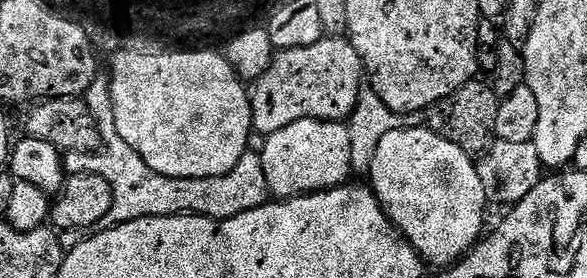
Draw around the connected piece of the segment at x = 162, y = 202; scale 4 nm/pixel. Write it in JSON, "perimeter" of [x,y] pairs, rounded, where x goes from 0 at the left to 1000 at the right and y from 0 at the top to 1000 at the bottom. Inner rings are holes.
{"perimeter":[[[204,500],[194,507],[181,550],[160,547],[152,558],[160,565],[148,568],[143,594],[150,619],[175,629],[193,673],[193,741],[179,781],[181,813],[208,809],[239,781],[290,781],[300,766],[325,766],[339,781],[361,781],[366,795],[385,795],[414,759],[438,752],[460,719],[443,547],[417,550],[390,622],[371,637],[286,637],[250,601],[225,522],[215,522]]]}

